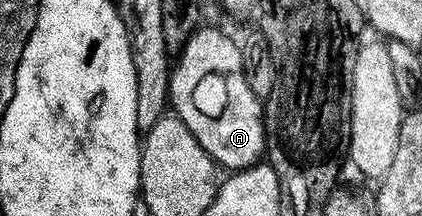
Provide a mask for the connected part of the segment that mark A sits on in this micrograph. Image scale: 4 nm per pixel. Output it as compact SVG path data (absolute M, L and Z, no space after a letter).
M202 26L185 43L169 73L169 104L177 119L185 123L191 134L195 134L199 146L203 146L214 165L229 168L225 170L240 170L258 163L266 155L262 101L247 86L238 41L224 36L219 29Z

